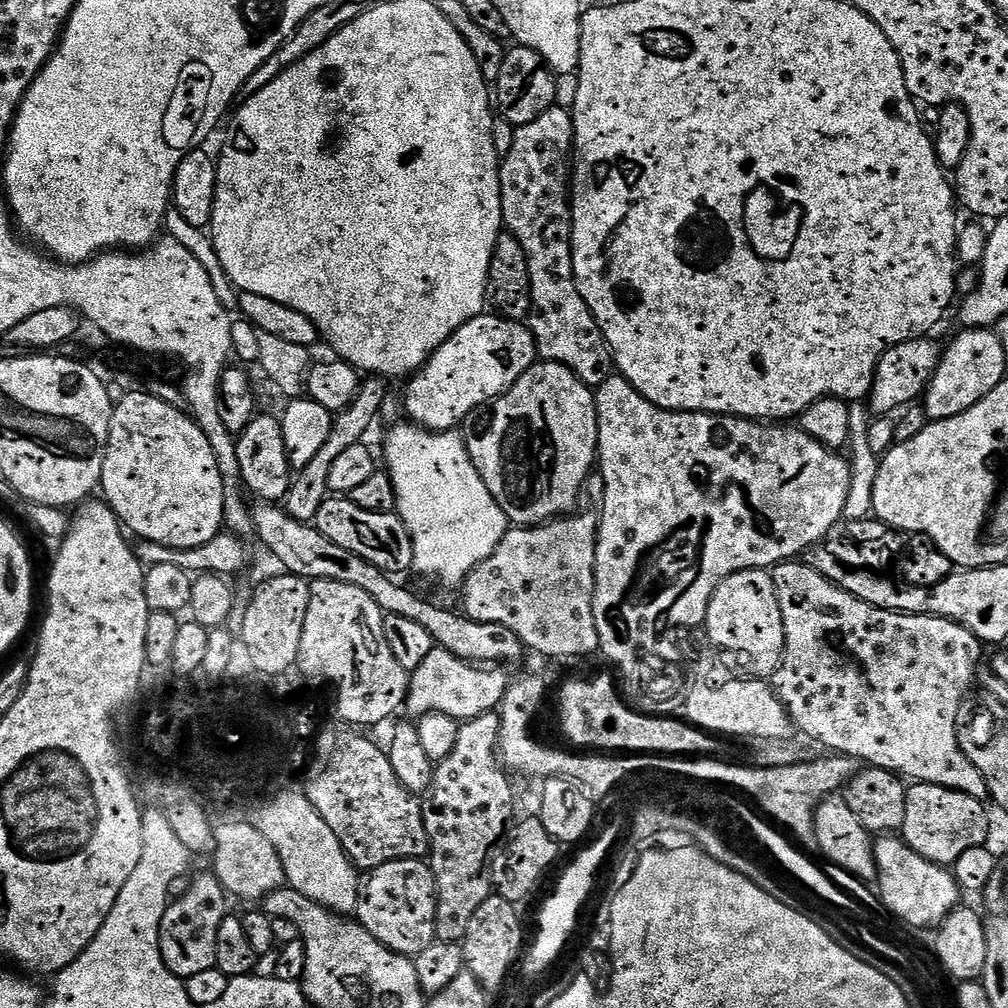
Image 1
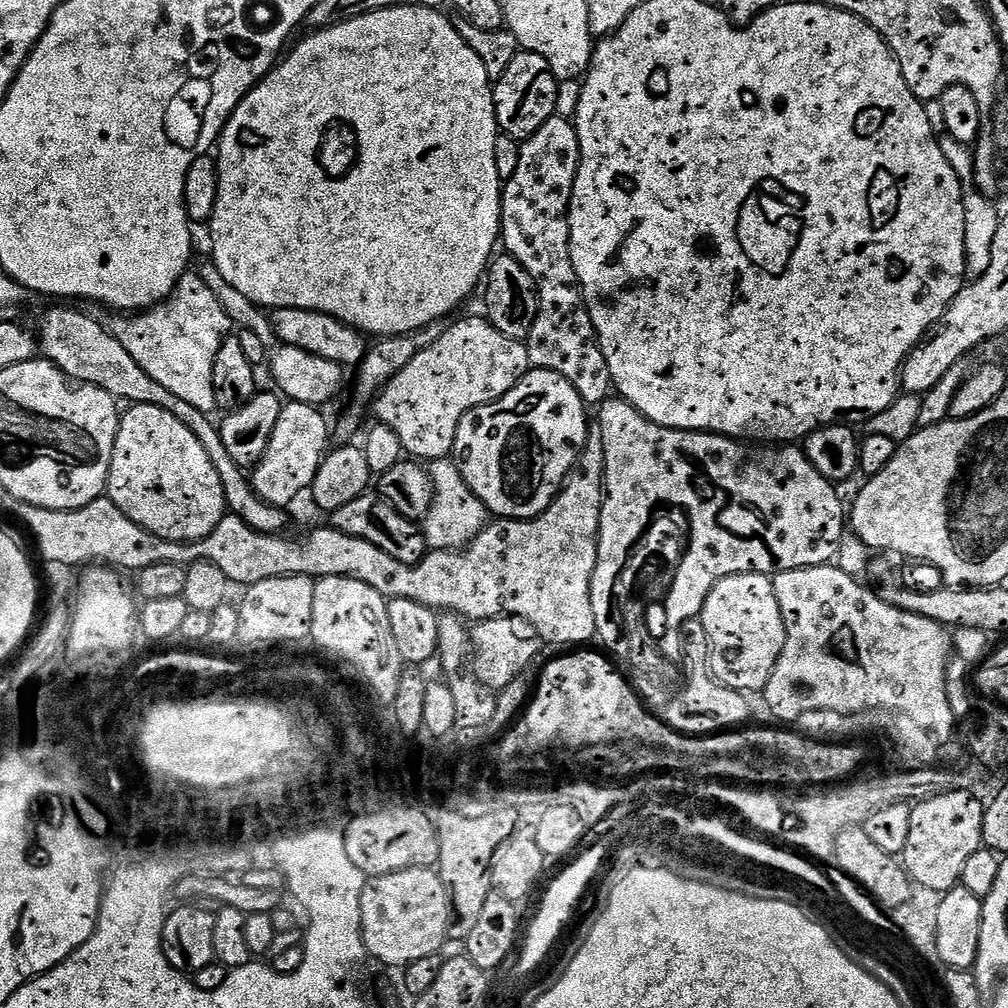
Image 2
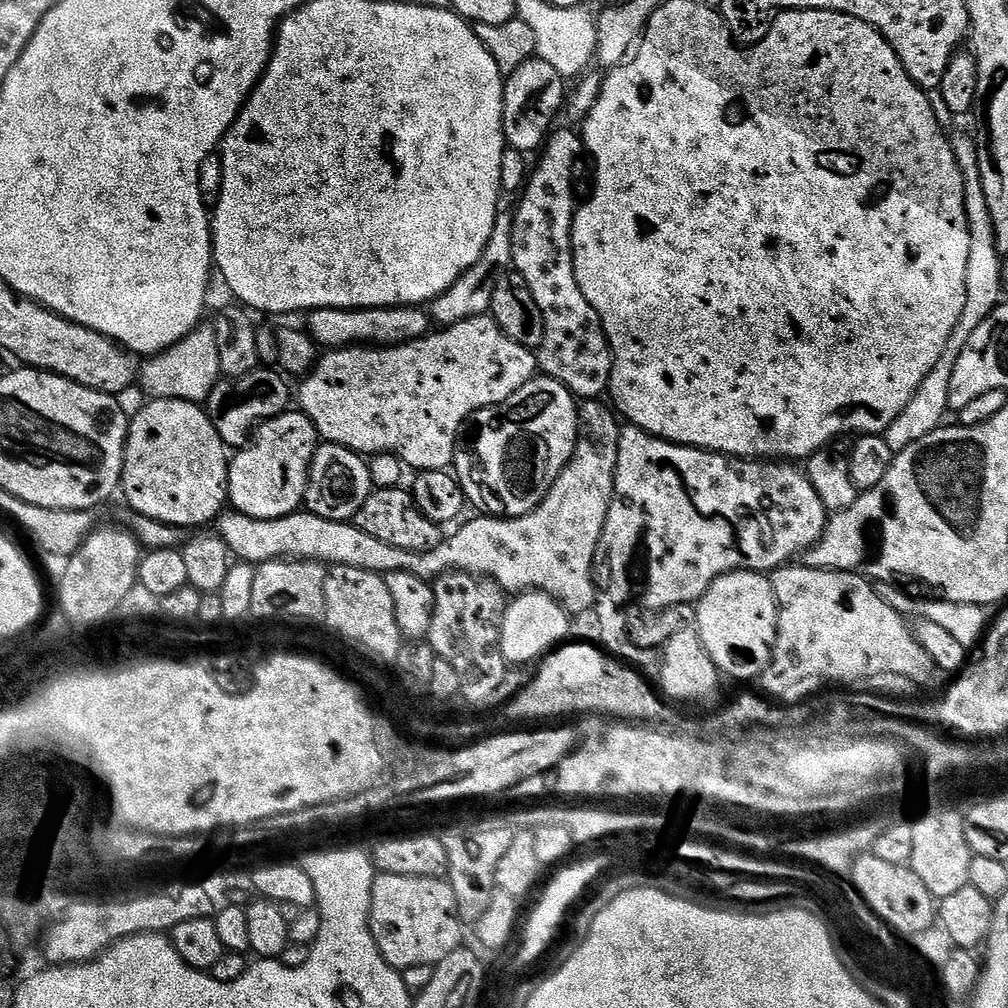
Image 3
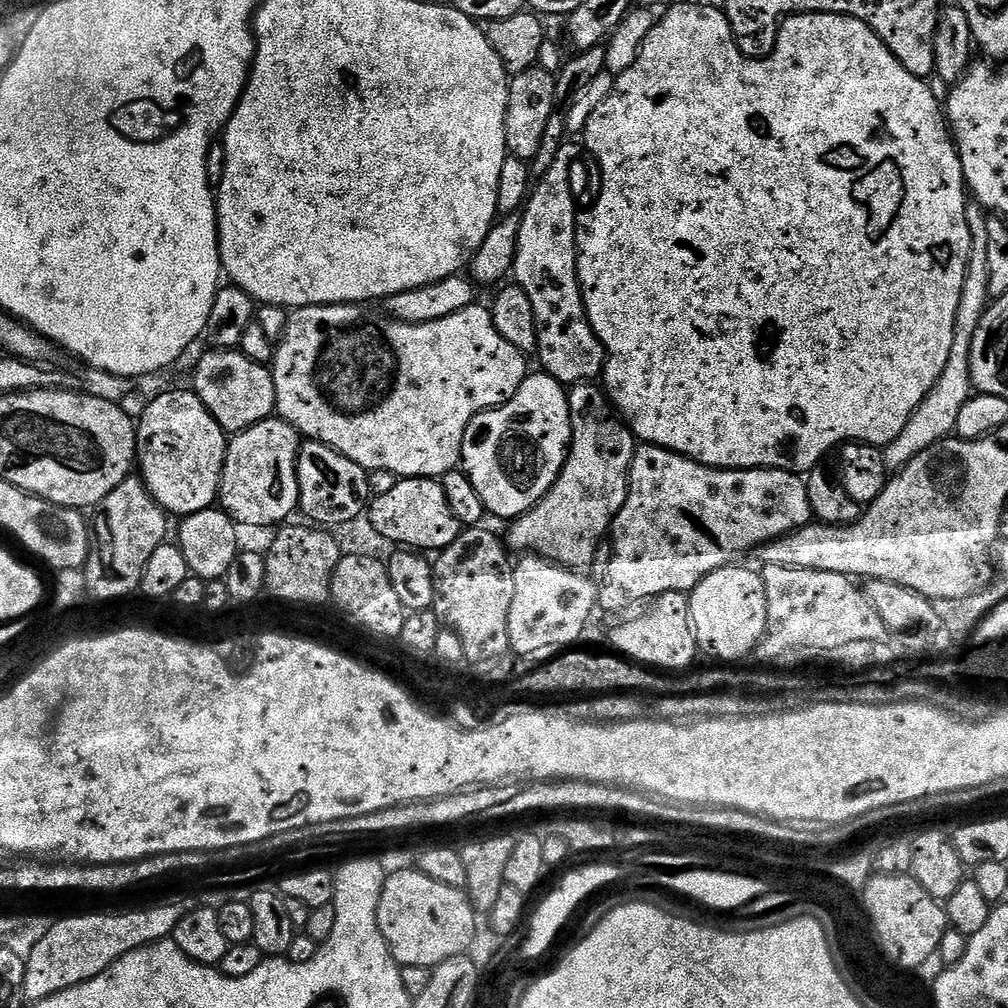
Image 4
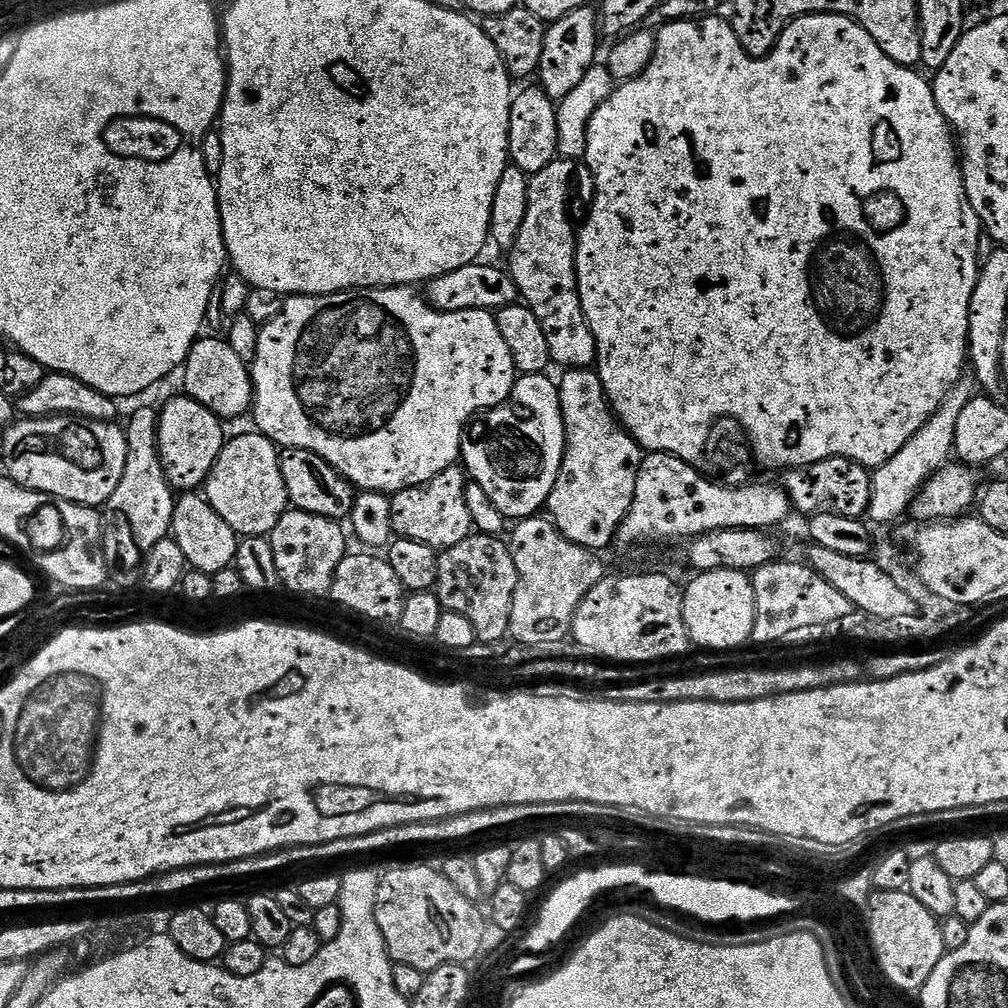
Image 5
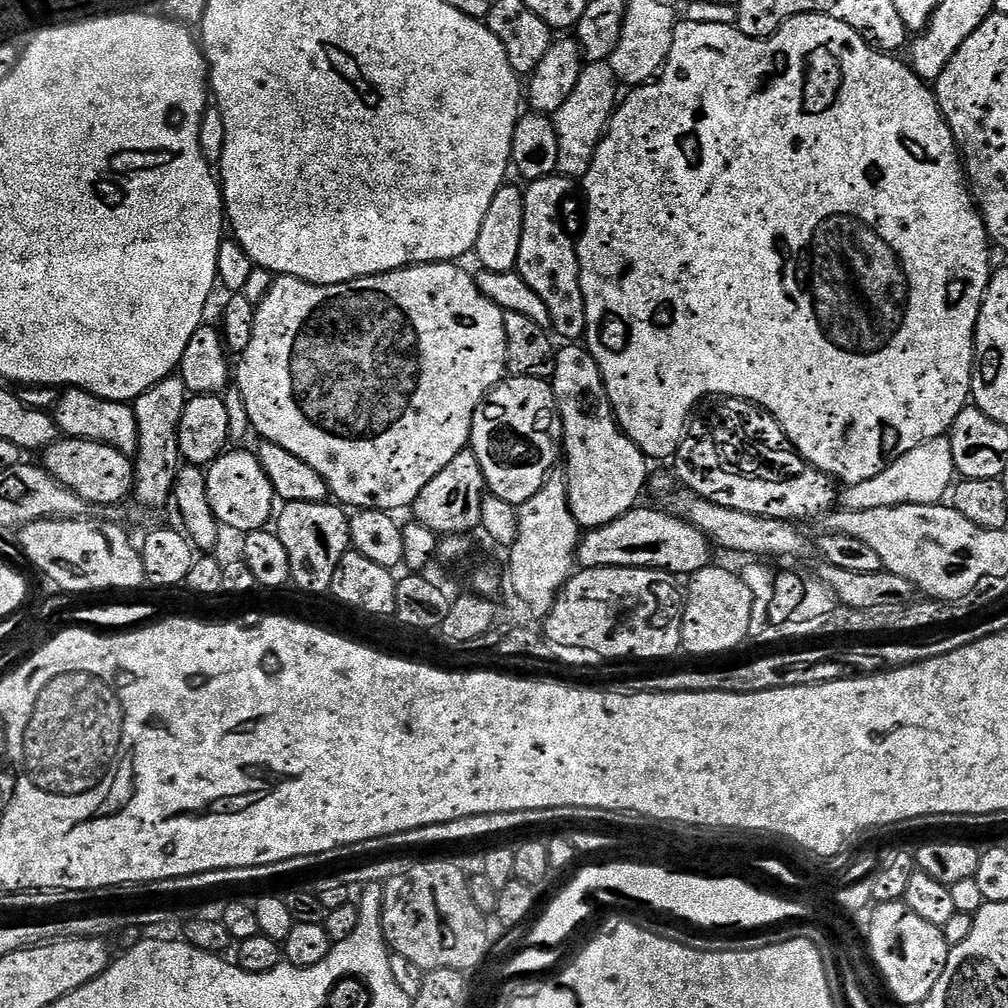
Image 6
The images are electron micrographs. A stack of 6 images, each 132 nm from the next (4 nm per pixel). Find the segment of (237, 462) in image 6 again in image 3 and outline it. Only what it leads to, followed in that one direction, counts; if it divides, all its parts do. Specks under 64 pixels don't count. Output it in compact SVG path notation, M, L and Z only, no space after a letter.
M289 410L275 416L273 420L263 421L256 429L251 443L239 449L228 465L228 498L231 507L250 518L263 520L282 518L297 511L304 504L304 492L308 489L308 472L312 468L312 459L320 443L314 422L310 422L310 418L302 411Z

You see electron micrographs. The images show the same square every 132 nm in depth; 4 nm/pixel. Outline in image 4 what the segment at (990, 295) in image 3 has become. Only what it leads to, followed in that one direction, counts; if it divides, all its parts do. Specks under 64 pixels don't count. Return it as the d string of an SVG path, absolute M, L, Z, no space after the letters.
M972 202L968 206L968 225L972 249L966 270L966 282L962 282L962 294L958 298L958 318L954 318L954 346L950 346L950 359L946 361L946 370L942 370L942 378L934 382L934 390L922 398L918 410L910 414L902 434L898 434L895 442L883 449L886 466L889 470L905 468L922 450L934 446L939 440L947 440L955 433L958 414L962 406L974 394L970 378L970 342L974 342L974 330L978 330L978 322L988 309L990 297L990 270L986 270L986 238L988 237L988 221L985 209Z

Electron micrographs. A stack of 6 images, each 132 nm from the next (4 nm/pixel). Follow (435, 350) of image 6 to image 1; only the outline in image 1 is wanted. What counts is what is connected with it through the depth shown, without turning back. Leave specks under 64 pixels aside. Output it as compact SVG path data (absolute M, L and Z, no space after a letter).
M495 314L475 316L466 326L462 326L424 364L419 372L407 381L408 389L402 393L403 411L411 423L427 428L429 432L451 432L459 429L469 416L492 401L503 396L509 388L537 363L536 343L527 323L518 320L505 320Z

